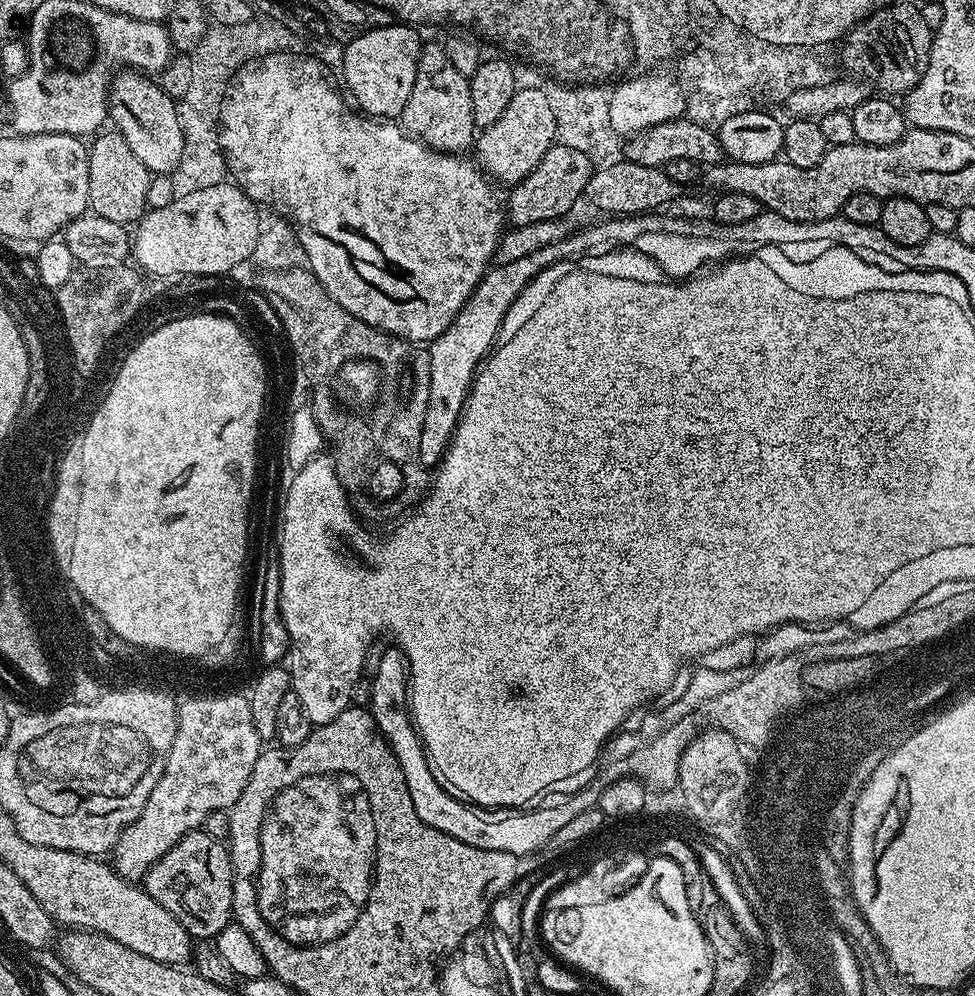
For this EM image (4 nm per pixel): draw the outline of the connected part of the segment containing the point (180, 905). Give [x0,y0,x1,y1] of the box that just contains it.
[142,831,233,941]

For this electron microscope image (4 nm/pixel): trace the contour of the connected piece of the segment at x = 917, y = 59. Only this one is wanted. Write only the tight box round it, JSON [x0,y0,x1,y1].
[844,2,934,94]

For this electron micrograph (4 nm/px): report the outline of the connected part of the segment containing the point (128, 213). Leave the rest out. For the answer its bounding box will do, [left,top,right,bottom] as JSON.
[88,130,153,226]

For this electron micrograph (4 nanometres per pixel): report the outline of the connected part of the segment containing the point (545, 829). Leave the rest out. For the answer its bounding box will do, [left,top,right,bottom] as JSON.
[368,647,597,857]

